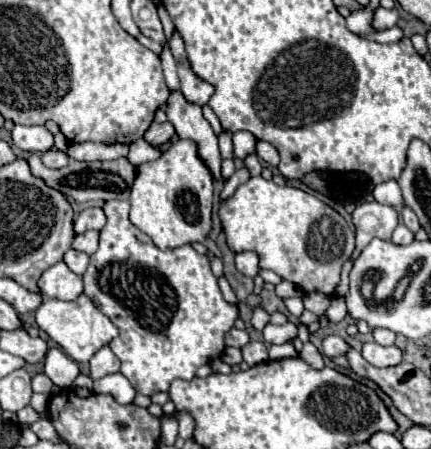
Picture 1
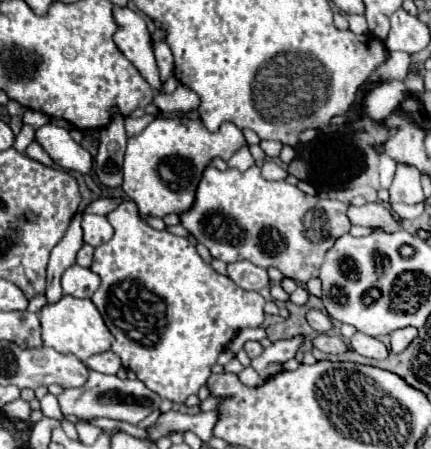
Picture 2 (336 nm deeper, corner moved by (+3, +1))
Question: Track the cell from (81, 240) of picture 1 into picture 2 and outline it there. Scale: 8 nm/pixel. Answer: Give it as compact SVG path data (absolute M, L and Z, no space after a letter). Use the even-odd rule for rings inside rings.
M92 213L82 217L82 229L84 229L84 241L92 247L106 243L114 235L114 229L108 223L108 219L102 215L92 215Z

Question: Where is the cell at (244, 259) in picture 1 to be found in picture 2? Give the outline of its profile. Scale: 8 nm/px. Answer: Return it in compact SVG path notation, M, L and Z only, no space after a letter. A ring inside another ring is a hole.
M236 261L228 265L228 277L240 287L240 289L252 289L252 291L260 291L264 287L270 285L268 273L262 267L256 267L250 261Z

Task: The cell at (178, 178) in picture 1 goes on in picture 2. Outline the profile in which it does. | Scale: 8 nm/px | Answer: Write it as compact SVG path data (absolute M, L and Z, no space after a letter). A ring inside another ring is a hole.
M158 117L142 133L128 137L122 189L144 215L164 217L170 213L184 213L192 207L196 185L212 157L226 157L228 161L236 149L244 145L246 139L242 131L232 123L224 123L220 131L210 133L200 119Z

